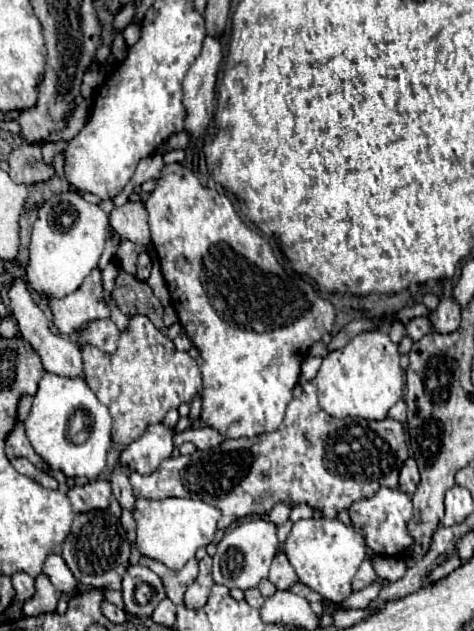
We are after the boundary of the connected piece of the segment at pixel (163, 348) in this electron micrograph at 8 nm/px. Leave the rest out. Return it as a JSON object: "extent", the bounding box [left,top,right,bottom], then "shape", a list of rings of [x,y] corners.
{"extent":[82,315,202,445],"shape":[[[142,315],[130,317],[130,327],[120,335],[114,355],[106,355],[96,347],[84,347],[82,359],[90,389],[98,395],[100,403],[108,405],[112,415],[112,441],[118,445],[130,445],[146,431],[150,421],[158,421],[162,401],[192,401],[202,391],[196,361],[188,353],[174,351],[172,341]]]}

